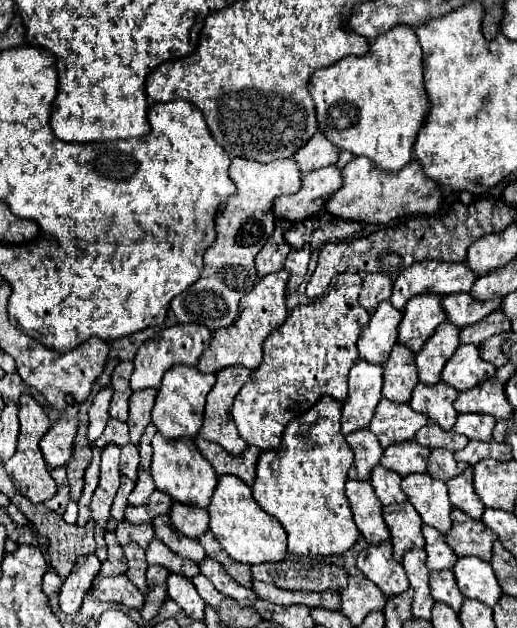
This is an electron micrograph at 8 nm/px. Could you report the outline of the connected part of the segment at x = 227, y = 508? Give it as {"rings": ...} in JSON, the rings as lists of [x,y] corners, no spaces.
{"rings":[[[219,476],[213,500],[207,508],[211,522],[209,530],[215,534],[219,544],[227,550],[227,554],[243,564],[263,564],[263,562],[279,562],[287,554],[287,534],[281,528],[279,520],[273,520],[267,512],[255,504],[251,496],[251,488],[243,484],[243,480],[235,476]]]}

